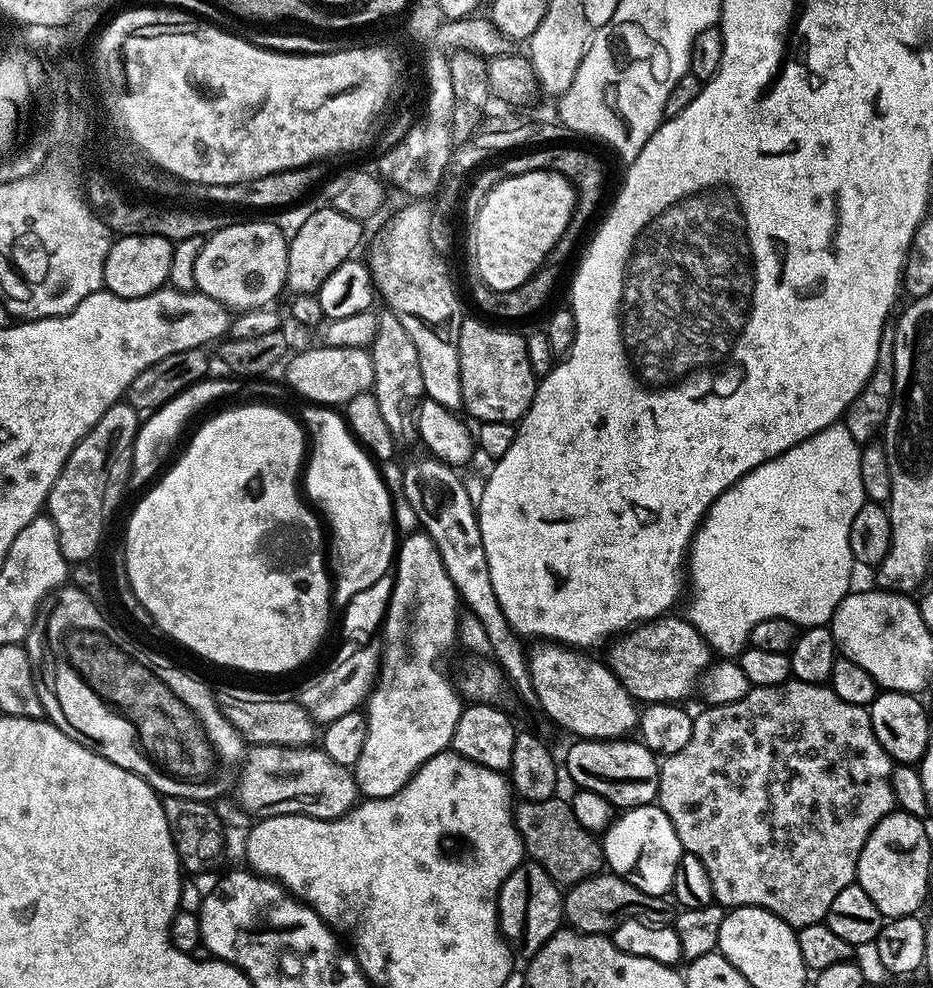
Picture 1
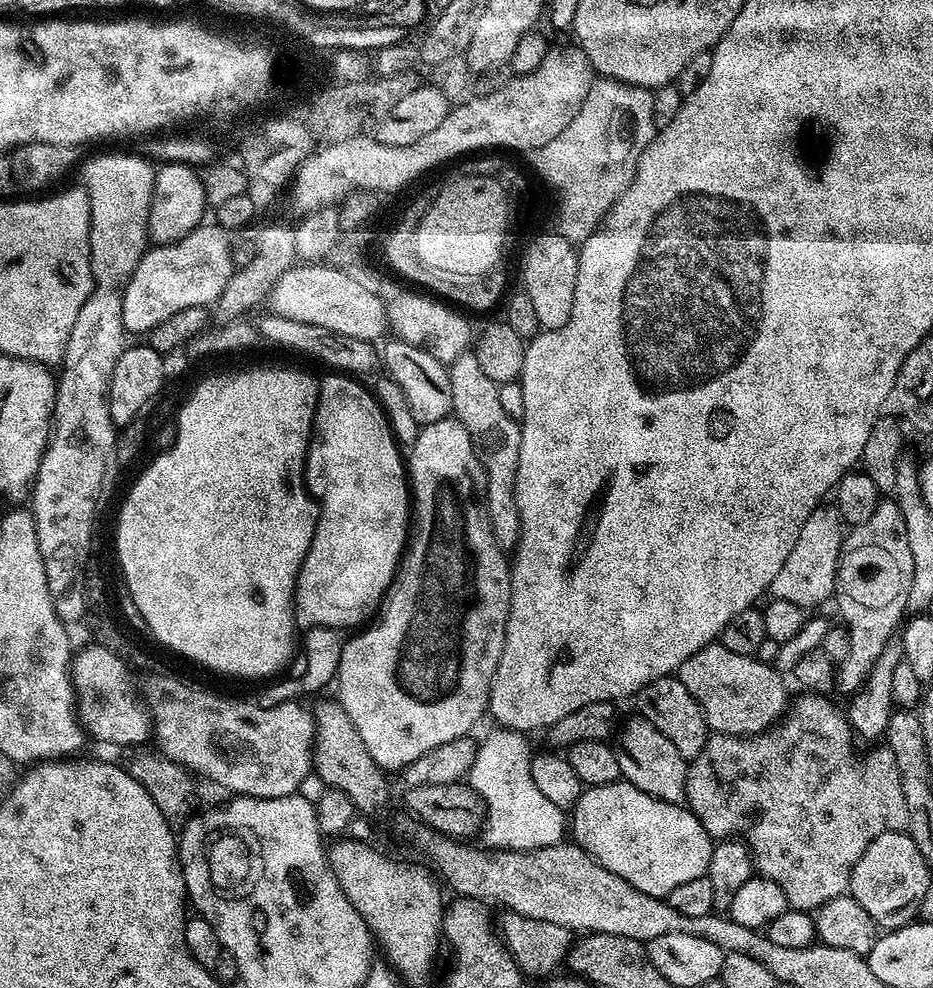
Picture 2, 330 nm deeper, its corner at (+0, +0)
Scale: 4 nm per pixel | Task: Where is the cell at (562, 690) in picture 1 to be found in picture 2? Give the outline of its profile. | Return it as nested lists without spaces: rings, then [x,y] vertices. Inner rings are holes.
[[[632,714],[625,722],[618,748],[623,753],[618,755],[620,775],[627,783],[671,804],[679,804],[684,800],[689,761],[684,760],[682,754],[678,754],[678,749],[659,730],[654,730],[654,726],[650,726],[650,722],[646,722],[643,716]]]

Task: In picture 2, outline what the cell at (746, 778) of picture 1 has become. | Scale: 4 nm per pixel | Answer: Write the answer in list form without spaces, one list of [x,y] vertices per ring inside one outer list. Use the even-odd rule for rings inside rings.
[[[800,694],[800,697],[791,701],[790,707],[779,717],[771,727],[757,732],[754,736],[721,736],[709,735],[706,746],[702,746],[702,754],[698,754],[689,763],[688,777],[684,787],[684,800],[688,811],[693,812],[708,831],[708,835],[717,841],[729,838],[739,838],[747,845],[751,853],[752,863],[759,875],[765,876],[770,882],[778,882],[782,886],[782,894],[786,894],[789,908],[797,908],[799,912],[815,913],[830,898],[838,898],[848,892],[848,883],[852,877],[854,866],[858,866],[858,858],[866,854],[866,846],[878,838],[883,832],[903,832],[908,826],[908,811],[906,798],[902,798],[902,782],[898,778],[898,766],[894,762],[894,754],[886,746],[879,746],[865,756],[859,756],[852,749],[854,731],[852,723],[843,711],[840,712],[828,701],[824,694]]]

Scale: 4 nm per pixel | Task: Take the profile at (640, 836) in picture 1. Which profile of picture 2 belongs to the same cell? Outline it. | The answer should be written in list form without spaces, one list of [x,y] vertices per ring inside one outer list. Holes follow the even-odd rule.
[[[627,782],[585,787],[570,812],[570,836],[589,856],[606,866],[606,870],[618,874],[618,878],[642,890],[642,894],[661,898],[667,898],[674,886],[682,886],[682,882],[705,875],[714,847],[713,837],[683,803],[671,804],[660,800]]]

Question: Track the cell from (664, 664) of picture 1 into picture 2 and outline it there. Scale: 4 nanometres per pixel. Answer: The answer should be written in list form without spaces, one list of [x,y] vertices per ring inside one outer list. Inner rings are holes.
[[[718,642],[707,644],[694,654],[690,654],[690,658],[682,662],[678,675],[682,686],[686,686],[686,690],[694,694],[698,706],[702,706],[702,714],[709,729],[721,736],[754,736],[757,732],[764,731],[779,719],[790,698],[787,690],[784,689],[785,677],[777,672],[773,665],[763,664],[755,656],[734,654],[734,650],[726,650],[726,646]]]

